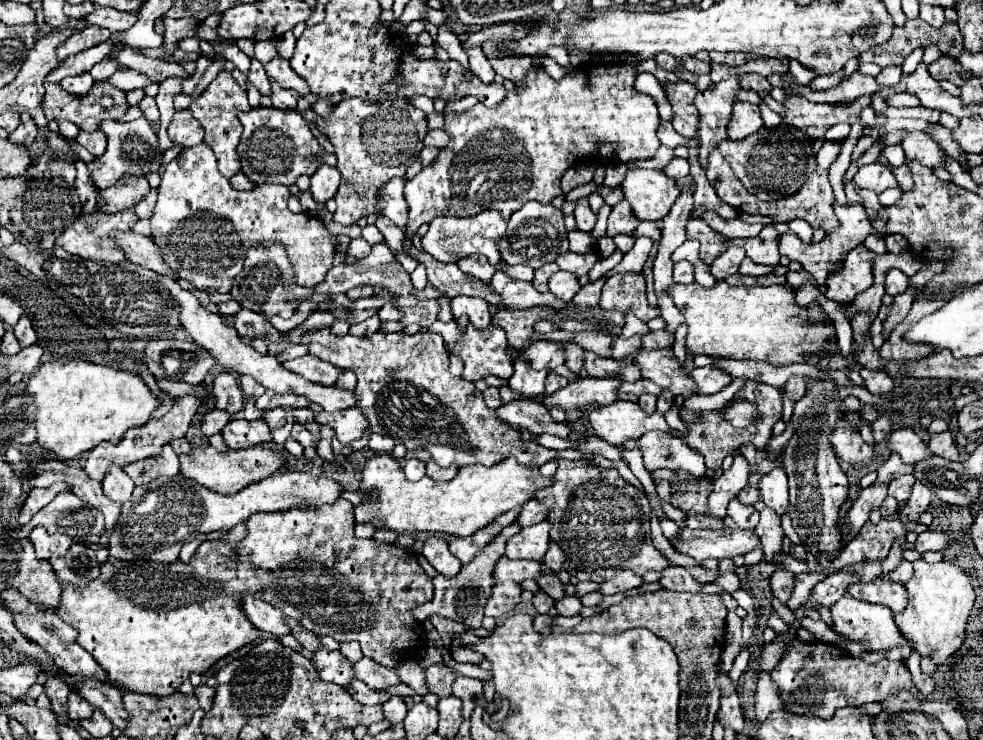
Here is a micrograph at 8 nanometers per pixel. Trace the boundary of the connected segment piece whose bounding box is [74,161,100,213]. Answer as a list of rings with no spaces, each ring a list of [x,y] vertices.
[[[76,161],[76,171],[78,171],[78,177],[76,177],[76,193],[82,201],[82,211],[84,213],[90,213],[96,209],[98,205],[98,197],[100,197],[100,191],[98,187],[94,187],[94,181],[90,179],[90,169],[86,167],[84,161]]]

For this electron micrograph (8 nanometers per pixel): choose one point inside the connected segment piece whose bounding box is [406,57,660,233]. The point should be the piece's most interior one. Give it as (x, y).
(500, 158)

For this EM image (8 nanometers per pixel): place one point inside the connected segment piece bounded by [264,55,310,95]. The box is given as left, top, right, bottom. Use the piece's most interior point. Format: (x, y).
(278, 70)

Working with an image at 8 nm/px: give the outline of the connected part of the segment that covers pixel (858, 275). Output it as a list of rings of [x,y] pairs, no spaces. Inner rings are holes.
[[[864,245],[854,247],[846,259],[830,271],[830,279],[826,281],[826,297],[842,305],[852,303],[858,293],[864,293],[872,285],[872,263],[874,253],[870,253]]]

